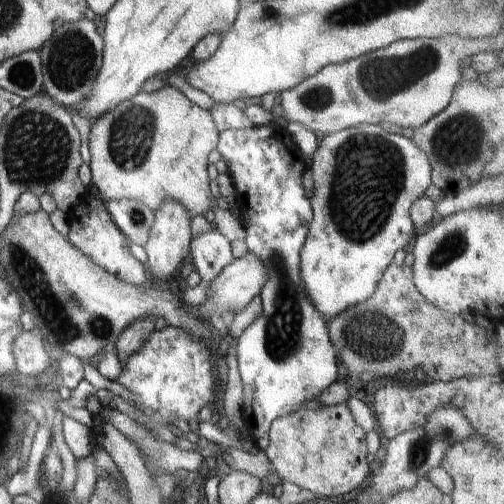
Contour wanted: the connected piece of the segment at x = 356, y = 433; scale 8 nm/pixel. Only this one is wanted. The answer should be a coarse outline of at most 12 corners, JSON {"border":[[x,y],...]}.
{"border":[[346,403],[272,422],[276,474],[323,498],[369,479]]}

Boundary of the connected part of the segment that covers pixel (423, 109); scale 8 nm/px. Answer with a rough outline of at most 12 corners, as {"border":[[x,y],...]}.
{"border":[[458,34],[402,39],[279,93],[319,136],[420,128],[450,104]]}

